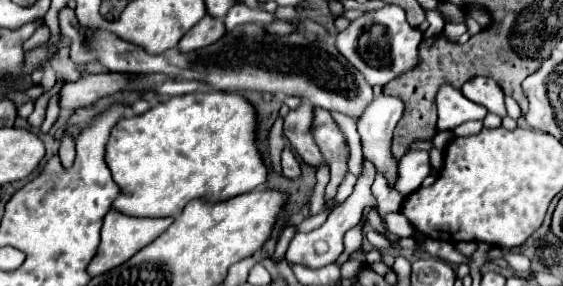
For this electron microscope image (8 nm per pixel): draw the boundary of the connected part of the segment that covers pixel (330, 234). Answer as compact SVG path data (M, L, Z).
M364 159L364 165L362 165L362 173L358 175L358 181L356 181L356 187L354 187L354 193L342 201L326 219L324 225L320 225L318 229L310 231L310 233L296 233L294 239L290 241L290 247L286 251L286 261L290 265L294 263L302 263L302 265L308 265L312 269L316 267L324 267L324 265L330 265L338 259L338 255L344 251L344 245L342 245L342 237L344 233L354 227L356 223L360 223L360 217L362 217L362 211L364 207L368 209L378 209L378 203L376 203L376 197L372 195L370 187L372 187L372 181L374 181L374 175L376 175L376 169L372 167L372 163L368 163L368 159Z

